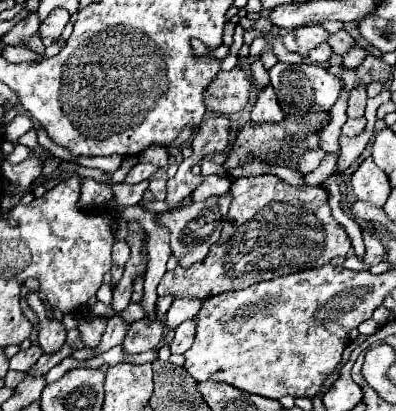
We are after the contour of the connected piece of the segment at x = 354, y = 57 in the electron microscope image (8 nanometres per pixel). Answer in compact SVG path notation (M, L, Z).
M356 43L344 57L342 57L342 63L346 65L346 67L358 67L360 63L362 63L362 59L366 57L366 53L364 53L364 49Z

